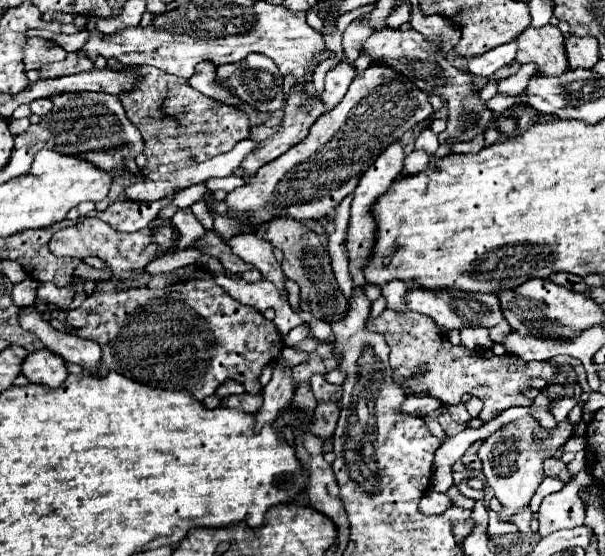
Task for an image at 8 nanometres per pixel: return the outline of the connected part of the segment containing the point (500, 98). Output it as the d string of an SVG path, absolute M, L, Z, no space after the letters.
M498 93L496 97L492 97L492 99L486 103L486 107L490 107L492 111L498 111L498 113L502 113L502 111L514 107L514 105L516 105L516 103L514 103L514 97L502 95L502 93Z

